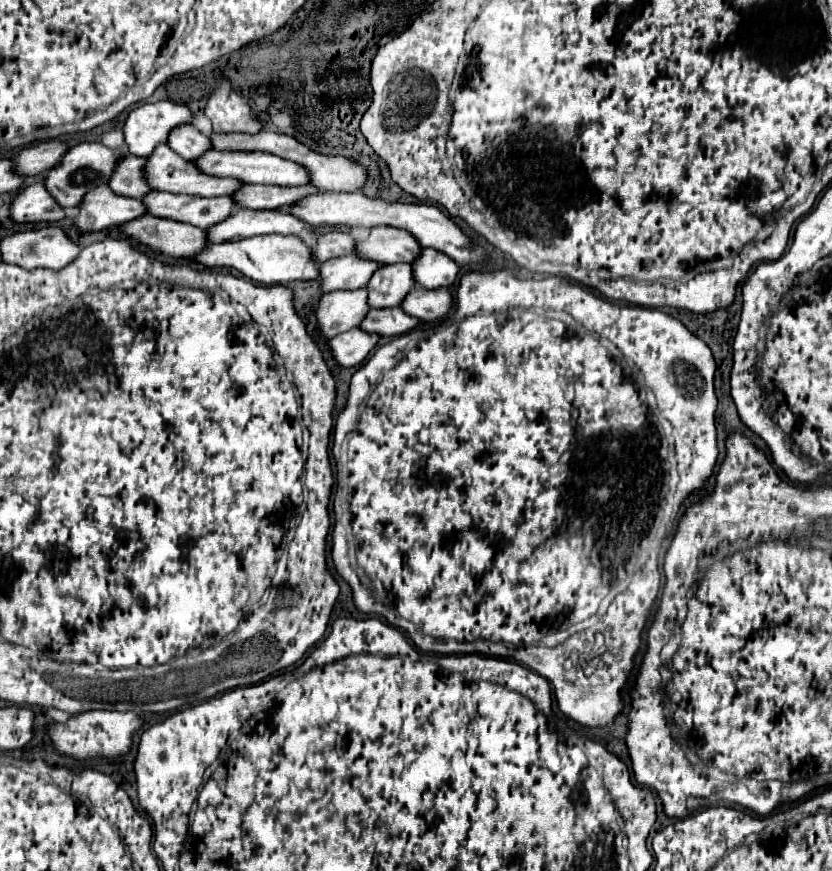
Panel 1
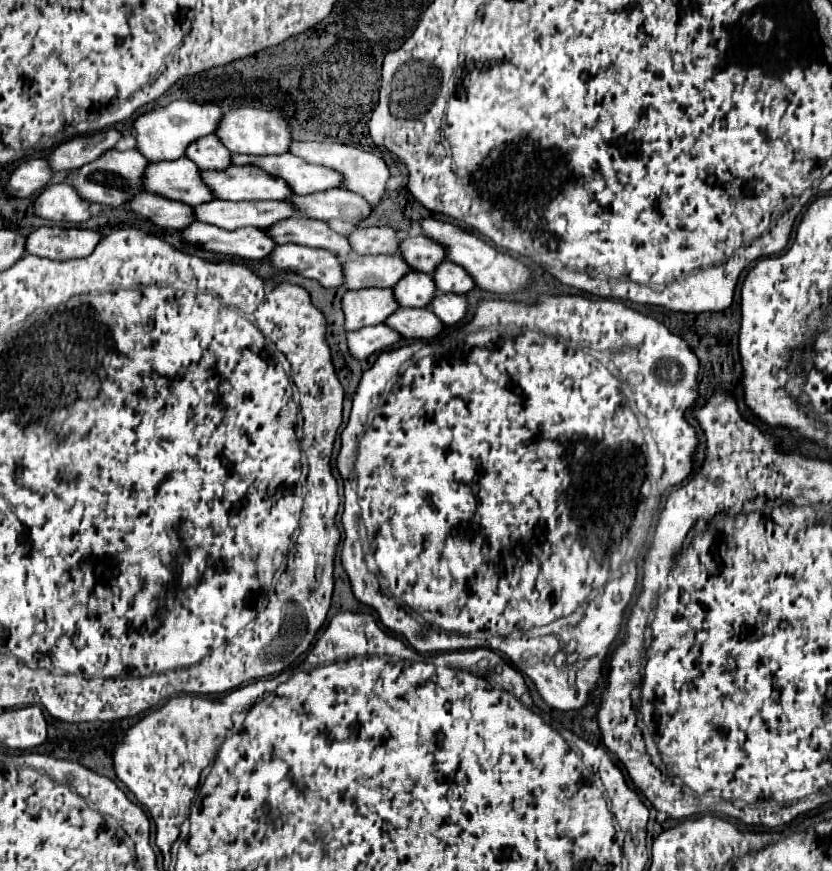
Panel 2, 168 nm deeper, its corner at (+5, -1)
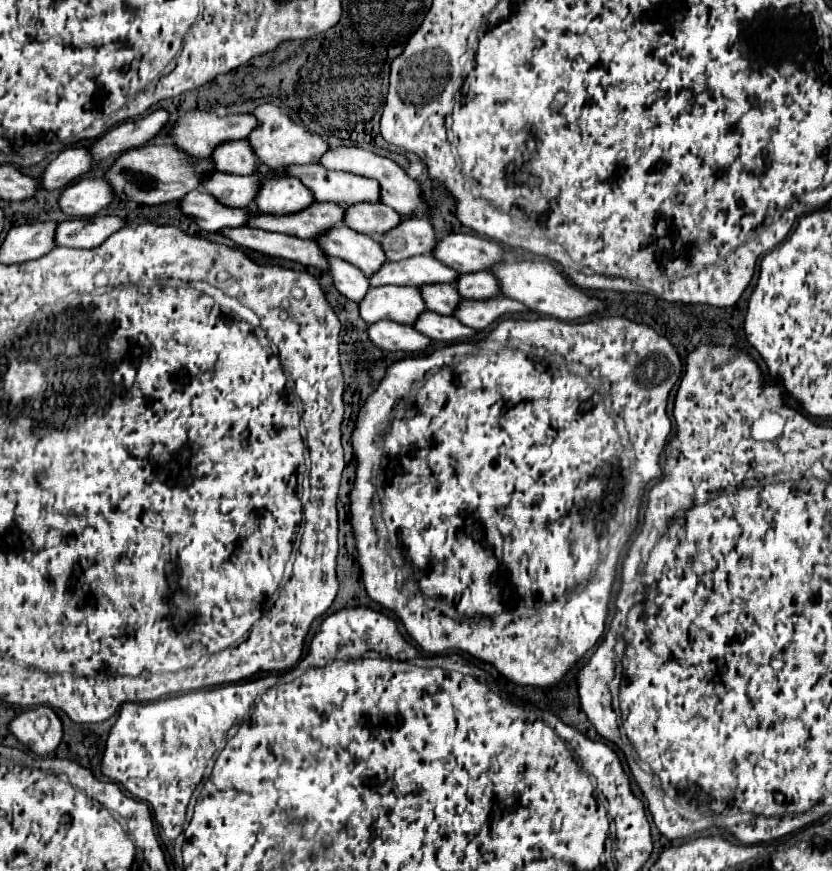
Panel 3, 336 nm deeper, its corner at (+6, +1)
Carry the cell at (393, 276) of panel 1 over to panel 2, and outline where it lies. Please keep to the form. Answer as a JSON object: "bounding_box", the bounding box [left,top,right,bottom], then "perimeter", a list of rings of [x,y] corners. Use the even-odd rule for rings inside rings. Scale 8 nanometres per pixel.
{"bounding_box":[393,271,437,307],"perimeter":[[[413,271],[393,285],[393,291],[397,293],[397,303],[401,307],[427,307],[437,289],[431,275]]]}

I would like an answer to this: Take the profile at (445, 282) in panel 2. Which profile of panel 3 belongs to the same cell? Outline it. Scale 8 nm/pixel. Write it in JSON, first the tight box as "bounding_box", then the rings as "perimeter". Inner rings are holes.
{"bounding_box":[456,271,502,299],"perimeter":[[[490,271],[460,275],[456,287],[464,299],[492,299],[502,295],[500,283]]]}

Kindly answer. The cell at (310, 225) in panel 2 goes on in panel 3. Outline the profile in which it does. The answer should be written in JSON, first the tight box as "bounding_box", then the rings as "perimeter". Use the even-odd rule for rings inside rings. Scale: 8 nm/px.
{"bounding_box":[316,225,386,277],"perimeter":[[[346,225],[334,227],[316,241],[330,257],[338,257],[356,265],[366,277],[372,277],[386,263],[384,249],[378,241],[374,241],[370,235],[356,233]]]}

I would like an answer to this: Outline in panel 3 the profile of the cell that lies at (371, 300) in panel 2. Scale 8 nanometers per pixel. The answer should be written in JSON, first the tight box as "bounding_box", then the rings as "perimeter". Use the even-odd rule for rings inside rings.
{"bounding_box":[360,285,426,325],"perimeter":[[[384,285],[372,287],[360,303],[360,315],[366,323],[378,323],[390,319],[404,325],[414,325],[426,311],[426,303],[418,287]]]}

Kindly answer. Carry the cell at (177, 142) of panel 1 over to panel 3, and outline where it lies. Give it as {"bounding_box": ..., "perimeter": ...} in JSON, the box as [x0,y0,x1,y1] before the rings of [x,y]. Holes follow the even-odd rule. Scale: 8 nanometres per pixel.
{"bounding_box":[210,139,260,175],"perimeter":[[[246,139],[216,147],[210,159],[214,161],[218,171],[232,173],[232,175],[252,175],[260,165],[256,153],[252,151],[252,145]]]}

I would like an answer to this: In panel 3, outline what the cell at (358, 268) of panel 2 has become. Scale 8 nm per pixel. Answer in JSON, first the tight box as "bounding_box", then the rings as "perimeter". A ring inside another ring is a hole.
{"bounding_box":[370,255,460,287],"perimeter":[[[434,255],[410,257],[398,263],[386,263],[376,275],[370,277],[372,287],[380,285],[436,285],[436,283],[456,283],[460,273],[452,271],[448,265],[440,263]]]}

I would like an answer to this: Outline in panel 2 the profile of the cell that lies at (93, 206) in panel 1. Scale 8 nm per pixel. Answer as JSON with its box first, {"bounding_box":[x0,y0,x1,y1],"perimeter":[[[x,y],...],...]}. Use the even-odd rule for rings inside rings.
{"bounding_box":[125,193,193,229],"perimeter":[[[141,193],[141,197],[133,197],[129,205],[125,205],[131,213],[149,219],[157,227],[171,227],[171,229],[183,229],[193,217],[193,209],[179,201],[169,201],[161,195]]]}

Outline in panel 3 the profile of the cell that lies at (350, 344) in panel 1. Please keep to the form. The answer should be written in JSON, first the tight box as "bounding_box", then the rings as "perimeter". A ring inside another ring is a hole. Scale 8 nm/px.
{"bounding_box":[368,321,432,353],"perimeter":[[[392,321],[374,323],[374,325],[370,325],[368,333],[370,333],[372,343],[384,351],[418,353],[418,351],[426,351],[432,343],[432,339],[422,335],[414,327],[392,323]]]}

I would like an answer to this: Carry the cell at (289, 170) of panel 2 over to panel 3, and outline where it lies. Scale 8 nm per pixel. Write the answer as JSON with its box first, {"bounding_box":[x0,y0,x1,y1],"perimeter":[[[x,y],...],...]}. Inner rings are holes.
{"bounding_box":[286,165,380,205],"perimeter":[[[290,165],[286,171],[300,179],[314,193],[316,201],[332,201],[340,205],[380,203],[380,185],[376,179],[344,171],[328,171],[322,165]]]}

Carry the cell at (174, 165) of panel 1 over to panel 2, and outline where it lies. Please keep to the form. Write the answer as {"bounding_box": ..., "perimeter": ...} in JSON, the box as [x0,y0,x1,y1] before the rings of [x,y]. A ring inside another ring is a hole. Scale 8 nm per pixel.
{"bounding_box":[201,165,291,201],"perimeter":[[[243,165],[223,169],[217,173],[215,169],[201,169],[201,179],[209,185],[215,199],[229,201],[263,201],[263,199],[285,199],[291,195],[291,189],[285,181],[271,177],[259,167]]]}

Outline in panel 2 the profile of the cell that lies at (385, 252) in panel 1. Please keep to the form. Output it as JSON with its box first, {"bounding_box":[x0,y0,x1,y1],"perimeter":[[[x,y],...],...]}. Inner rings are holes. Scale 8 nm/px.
{"bounding_box":[399,235,445,275],"perimeter":[[[425,235],[401,239],[399,255],[405,259],[407,265],[413,265],[415,271],[423,271],[423,273],[429,273],[429,275],[445,259],[443,247],[437,245],[435,241],[431,241],[429,237],[425,237]]]}

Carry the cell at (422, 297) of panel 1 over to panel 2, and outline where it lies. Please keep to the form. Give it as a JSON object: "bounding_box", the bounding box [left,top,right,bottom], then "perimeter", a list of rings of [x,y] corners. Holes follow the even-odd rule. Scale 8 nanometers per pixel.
{"bounding_box":[429,293,467,325],"perimeter":[[[441,293],[433,297],[433,305],[429,305],[429,311],[433,311],[445,325],[457,325],[467,313],[467,301],[457,293]]]}

